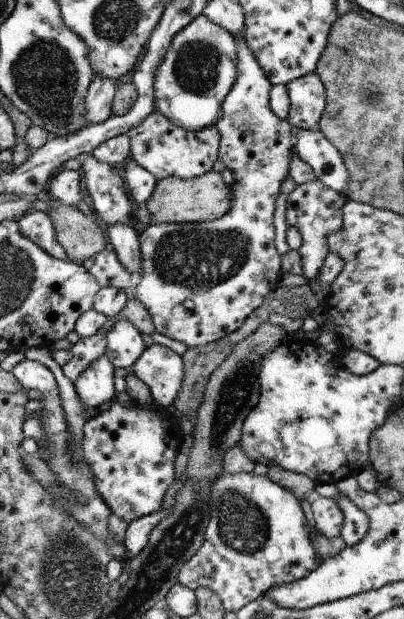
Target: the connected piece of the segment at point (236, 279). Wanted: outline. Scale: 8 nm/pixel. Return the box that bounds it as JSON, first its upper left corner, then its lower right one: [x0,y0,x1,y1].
[135,36,295,347]

